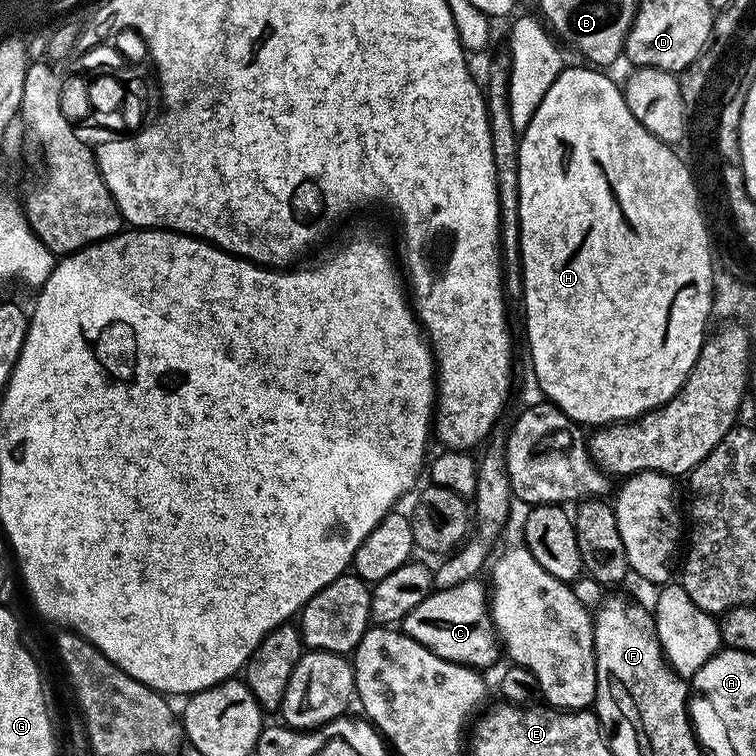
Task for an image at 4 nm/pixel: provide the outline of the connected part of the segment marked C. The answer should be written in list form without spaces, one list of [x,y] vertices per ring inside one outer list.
[[[471,579],[448,590],[433,590],[422,602],[410,610],[402,621],[402,630],[414,642],[426,646],[438,658],[446,658],[455,664],[465,664],[467,668],[485,670],[502,656],[502,645],[492,626],[490,596],[479,584],[479,579]]]

